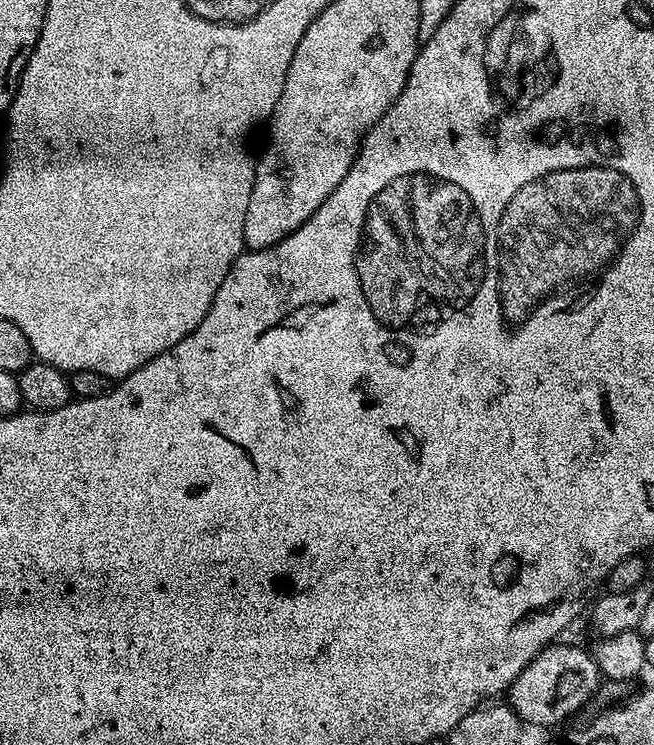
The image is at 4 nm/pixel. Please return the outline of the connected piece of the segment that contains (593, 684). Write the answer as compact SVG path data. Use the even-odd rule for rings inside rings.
M553 642L542 649L512 683L510 706L525 725L552 728L570 719L600 688L602 677L595 655L591 651L583 652L580 648L560 643Z

